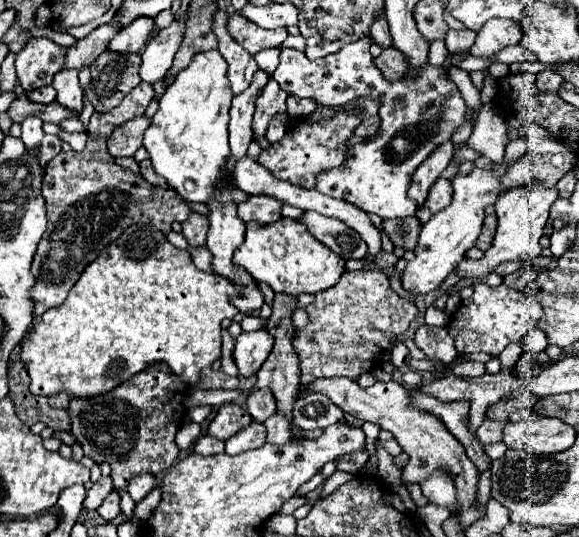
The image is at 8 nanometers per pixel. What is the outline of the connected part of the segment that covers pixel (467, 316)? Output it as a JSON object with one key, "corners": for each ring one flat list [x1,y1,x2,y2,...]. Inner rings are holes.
{"corners":[[505,283,499,287,475,285,473,289,473,297,461,303,461,307,455,315,451,315,451,321,447,325,459,353,483,351,489,355,499,355,509,343,521,341,527,335,527,331,533,329,543,317,543,307,535,299,531,299,519,289,507,287]]}

